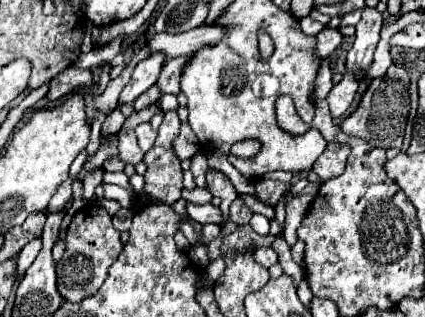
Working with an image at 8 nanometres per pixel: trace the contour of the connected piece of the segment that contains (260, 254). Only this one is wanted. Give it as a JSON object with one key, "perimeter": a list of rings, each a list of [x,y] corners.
{"perimeter":[[[256,249],[256,251],[254,251],[254,261],[256,261],[258,265],[262,265],[262,267],[268,269],[268,267],[276,265],[278,255],[276,255],[274,249]]]}

